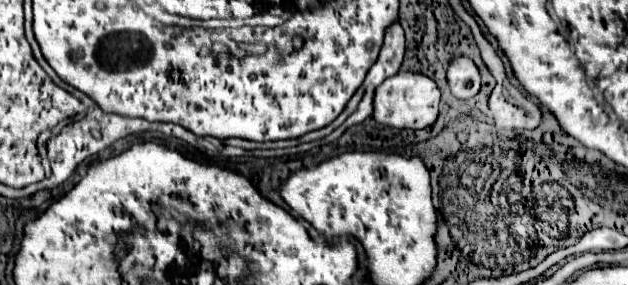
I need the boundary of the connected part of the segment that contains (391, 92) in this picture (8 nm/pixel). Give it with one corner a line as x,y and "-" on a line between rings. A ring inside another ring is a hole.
398,72
384,80
376,88
374,96
374,120
392,128
424,130
430,128
440,114
440,90
438,84
422,72

